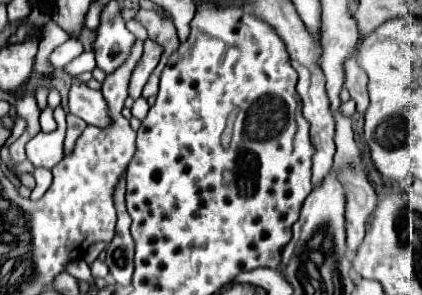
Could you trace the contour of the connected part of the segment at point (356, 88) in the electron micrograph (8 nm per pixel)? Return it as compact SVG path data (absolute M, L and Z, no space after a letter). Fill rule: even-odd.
M354 52L354 54L346 60L346 64L344 64L344 72L346 72L346 84L344 84L344 86L350 90L352 100L356 100L356 110L364 114L366 108L368 108L368 90L366 90L368 76L366 76L366 72L358 66L356 54L358 54L358 52Z

